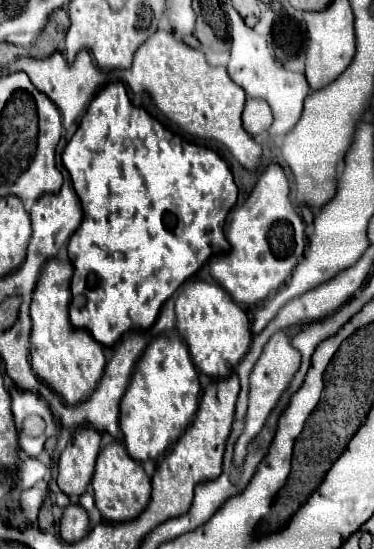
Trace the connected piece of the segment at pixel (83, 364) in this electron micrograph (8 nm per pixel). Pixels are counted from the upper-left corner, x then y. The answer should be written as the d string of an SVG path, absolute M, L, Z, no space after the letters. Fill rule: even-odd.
M51 259L45 263L39 283L33 291L31 301L31 369L41 381L59 393L67 405L77 405L79 401L85 401L97 387L107 357L103 353L103 347L83 329L73 329L69 323L69 281L71 281L71 263Z

